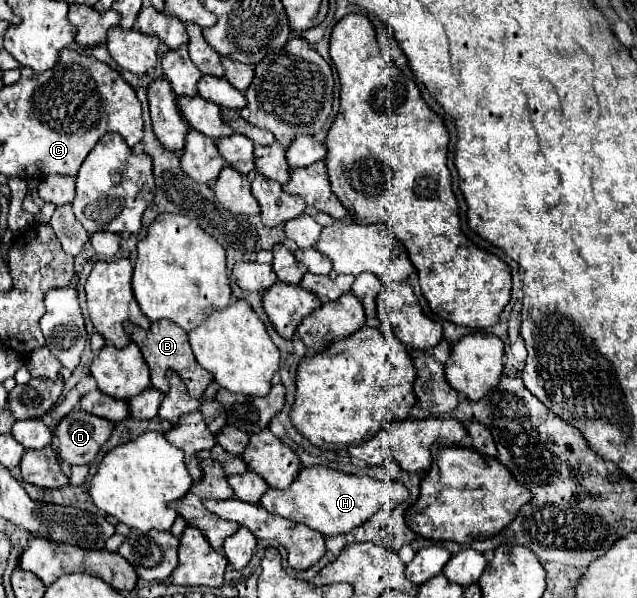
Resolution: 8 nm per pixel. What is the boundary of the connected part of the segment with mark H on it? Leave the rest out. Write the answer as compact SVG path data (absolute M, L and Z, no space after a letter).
M310 466L310 468L302 468L302 472L298 474L298 478L284 490L268 490L260 504L272 512L278 514L282 518L288 518L292 522L298 524L306 524L312 530L318 530L322 536L340 536L340 534L348 534L350 530L358 528L360 524L364 524L366 520L372 518L374 512L378 512L380 508L394 508L398 506L398 502L404 502L410 492L406 486L402 486L402 498L394 498L392 496L394 486L368 478L368 476L354 476L354 474L344 474L326 466Z

